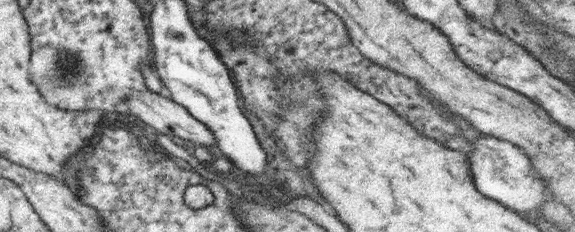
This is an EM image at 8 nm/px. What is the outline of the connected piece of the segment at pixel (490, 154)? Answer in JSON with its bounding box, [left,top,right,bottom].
[465,134,551,212]

